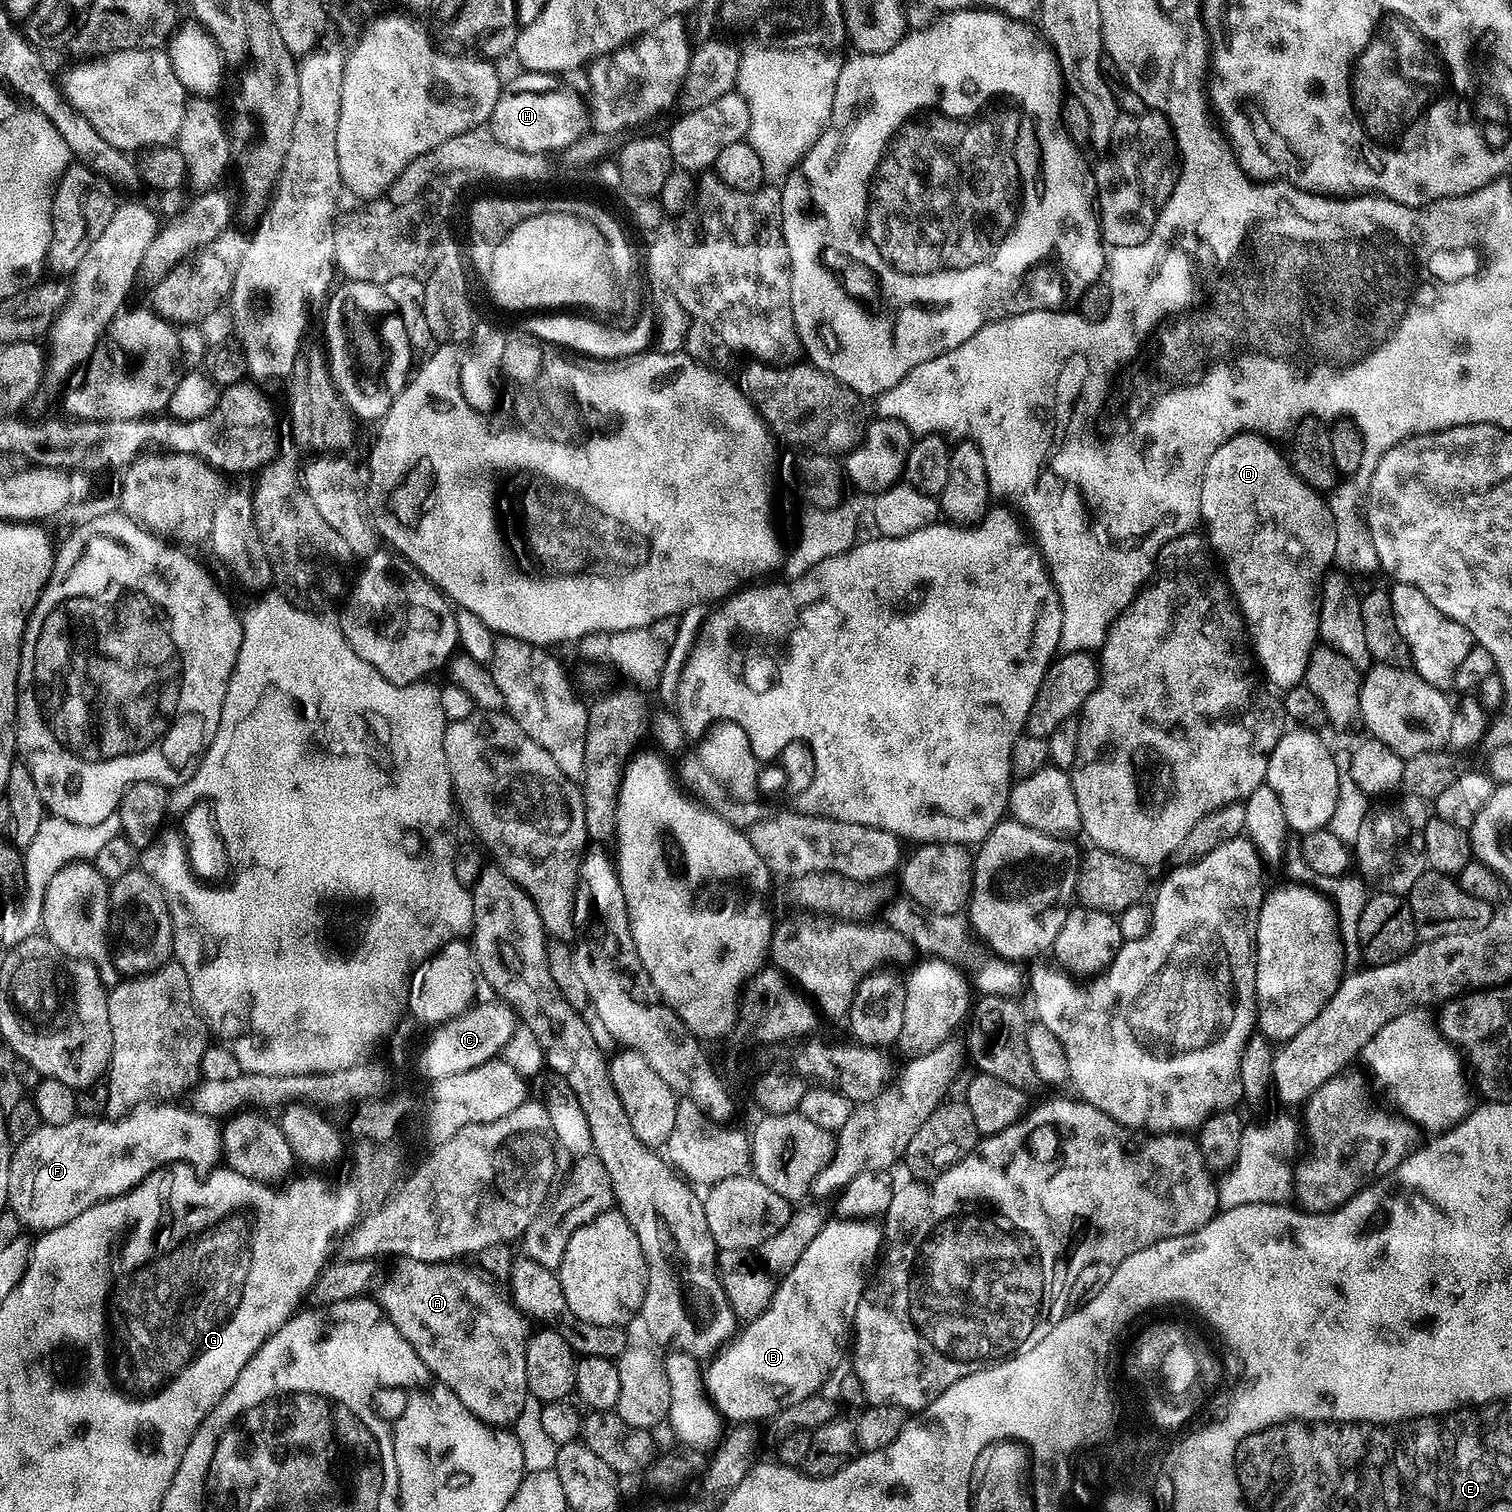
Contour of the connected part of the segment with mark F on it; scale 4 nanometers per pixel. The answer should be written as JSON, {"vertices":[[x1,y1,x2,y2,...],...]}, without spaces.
{"vertices":[[166,1102,139,1104,120,1120,77,1118,66,1122,66,1126,46,1124,35,1128,12,1149,8,1171,8,1208,25,1229,47,1230,70,1222,70,1218,78,1218,82,1210,90,1210,90,1206,102,1200,112,1200,128,1192,141,1184,151,1172,167,1168,170,1164,190,1164,197,1170,215,1169,222,1160,221,1125,211,1116,192,1111,191,1107,172,1106]]}

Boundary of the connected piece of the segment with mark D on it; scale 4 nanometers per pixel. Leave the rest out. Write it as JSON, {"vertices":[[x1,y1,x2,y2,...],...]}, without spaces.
{"vertices":[[1242,432,1239,436,1231,436,1214,454,1210,454,1210,462,1206,462,1206,470,1202,474,1202,506,1200,507,1200,519,1203,527,1208,527,1206,539,1212,545,1212,551,1222,575,1228,581,1228,587,1235,599,1236,607,1240,609,1240,615,1244,617,1244,626,1247,639,1250,641,1254,660,1262,669,1262,676,1273,689,1287,690,1304,683,1306,666,1313,648,1317,647,1320,634,1320,610,1318,607,1318,589,1326,575,1333,567,1335,528,1334,518,1328,509,1327,499,1317,489,1311,488,1295,470,1292,469,1289,457,1284,456,1275,448,1271,439,1259,434]]}

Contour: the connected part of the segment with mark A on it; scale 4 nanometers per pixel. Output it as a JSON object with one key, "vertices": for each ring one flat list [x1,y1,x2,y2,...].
{"vertices":[[400,1258,393,1264,396,1265,389,1270,388,1277,384,1281,381,1279,374,1288,374,1299,388,1321,406,1342,410,1342,410,1346,414,1346,414,1354,422,1358,433,1376,454,1390,454,1394,458,1394,458,1402,462,1402,466,1410,493,1428,507,1429,514,1425,522,1413,526,1397,524,1355,530,1324,524,1313,517,1310,511,1299,504,1297,503,1300,479,1271,471,1272,470,1269,463,1268,463,1263,427,1264]]}

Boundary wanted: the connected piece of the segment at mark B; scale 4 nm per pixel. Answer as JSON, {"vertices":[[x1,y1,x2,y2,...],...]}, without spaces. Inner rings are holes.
{"vertices":[[847,1218,829,1219,818,1230,818,1235,810,1241,810,1246,806,1246,806,1250,802,1250,802,1258,798,1258,798,1262,794,1262,794,1266,783,1273,784,1280,775,1287,772,1295,772,1301,768,1304,768,1309,758,1318,747,1321,739,1329,735,1338,717,1355,711,1359,709,1366,706,1368,706,1387,708,1393,713,1398,713,1403,721,1411,723,1419,728,1422,758,1422,760,1418,768,1416,775,1417,777,1412,781,1412,786,1406,794,1406,794,1402,802,1402,802,1398,810,1398,817,1395,823,1389,826,1378,830,1374,830,1370,834,1370,834,1366,838,1366,845,1359,846,1353,850,1348,850,1337,853,1335,854,1329,852,1323,856,1317,858,1310,858,1302,862,1298,866,1287,866,1277,870,1270,875,1269,878,1263,878,1257,882,1251,882,1228,879,1223,867,1220,849,1220]]}

